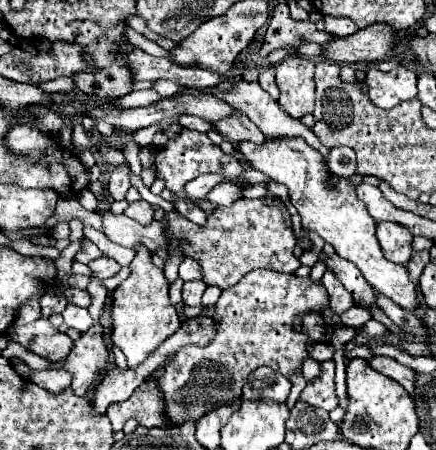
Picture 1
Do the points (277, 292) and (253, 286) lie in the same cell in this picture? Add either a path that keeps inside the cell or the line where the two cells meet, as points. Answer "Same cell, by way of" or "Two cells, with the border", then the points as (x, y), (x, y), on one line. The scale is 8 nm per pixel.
Same cell, by way of (265, 294)

